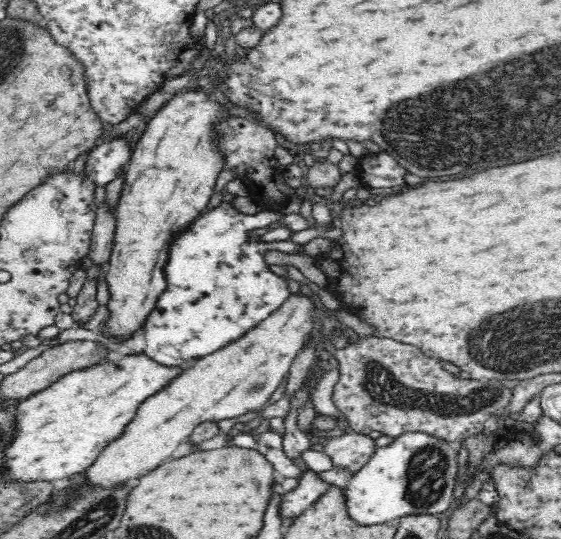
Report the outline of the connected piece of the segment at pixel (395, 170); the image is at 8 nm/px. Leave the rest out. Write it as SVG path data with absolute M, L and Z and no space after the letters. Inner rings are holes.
M374 154L368 156L364 162L360 162L360 176L362 180L370 186L370 188L392 188L392 186L402 186L406 184L402 180L402 176L406 174L406 170L398 164L394 158L390 158L389 154ZM384 178L392 178L392 180L384 180Z

